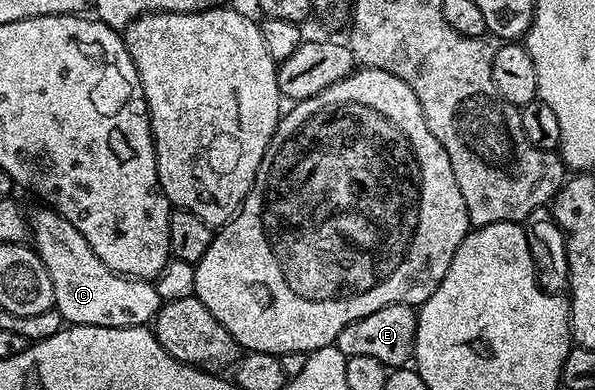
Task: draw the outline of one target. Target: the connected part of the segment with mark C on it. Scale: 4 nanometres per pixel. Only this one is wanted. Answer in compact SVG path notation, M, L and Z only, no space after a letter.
M40 207L31 213L31 245L37 250L47 275L51 275L53 303L61 312L62 322L69 325L91 327L148 326L156 318L163 304L152 280L125 277L116 273L79 235L79 231L66 217L52 207Z

